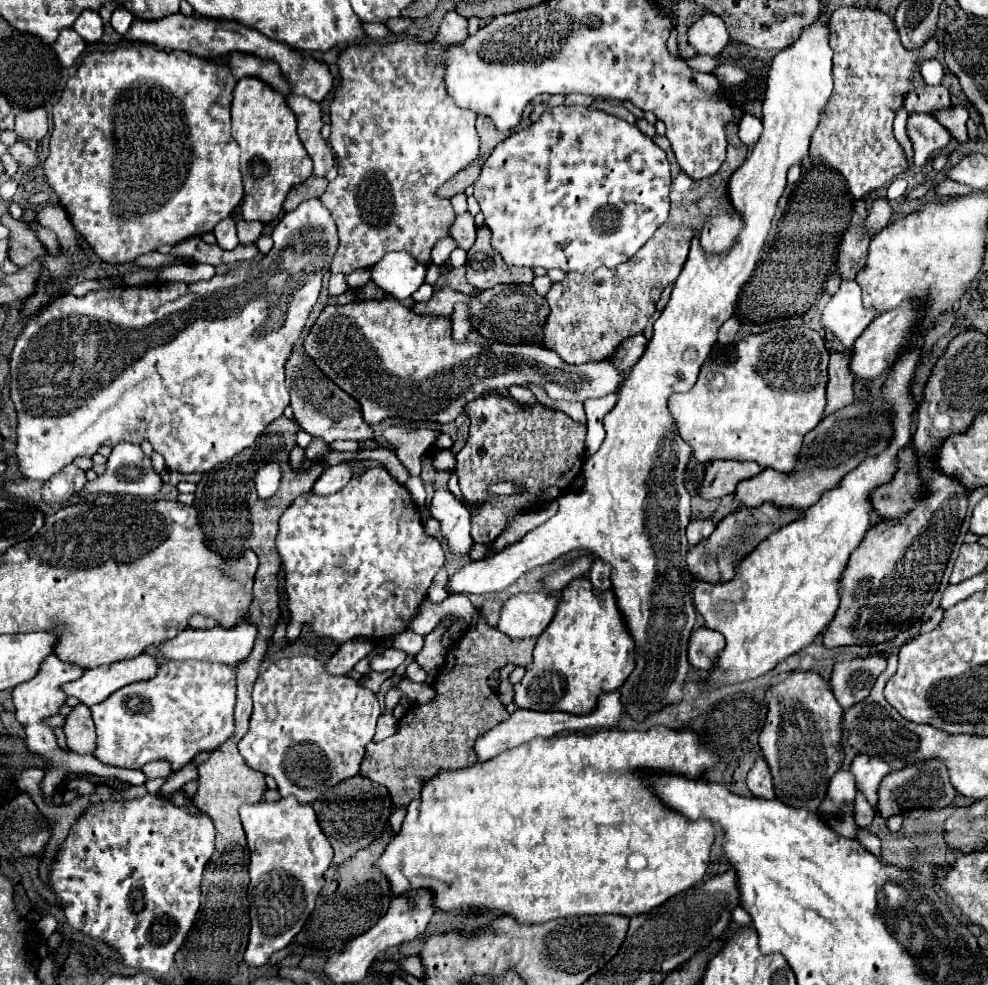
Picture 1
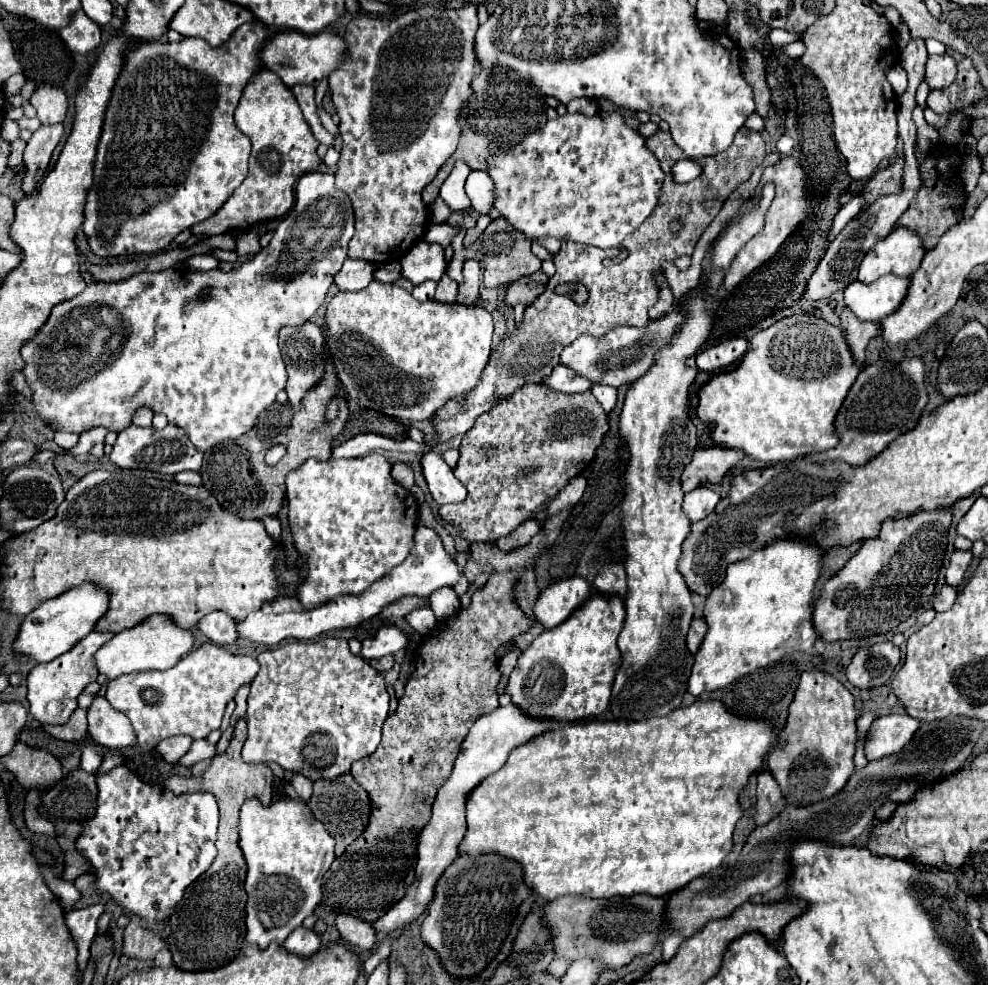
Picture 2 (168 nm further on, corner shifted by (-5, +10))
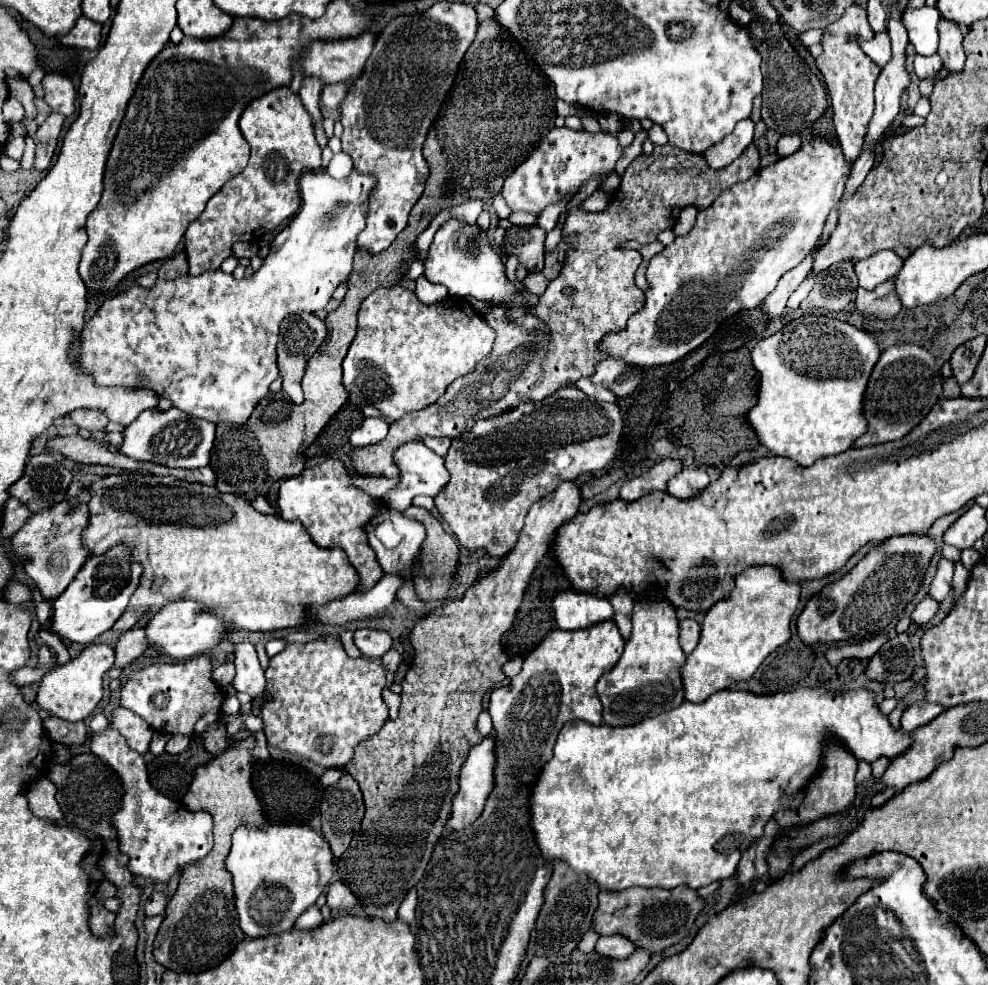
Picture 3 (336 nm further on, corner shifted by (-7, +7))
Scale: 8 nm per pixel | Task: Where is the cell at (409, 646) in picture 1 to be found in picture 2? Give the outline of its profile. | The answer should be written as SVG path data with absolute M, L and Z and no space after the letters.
M419 607L415 611L411 611L407 615L407 623L421 635L427 635L435 625L437 625L437 619L431 611L431 607Z

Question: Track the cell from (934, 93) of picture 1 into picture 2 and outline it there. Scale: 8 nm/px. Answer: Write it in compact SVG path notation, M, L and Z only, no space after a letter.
M951 55L929 57L929 63L925 65L925 81L929 83L931 89L949 87L955 79L955 73L957 73L957 63Z

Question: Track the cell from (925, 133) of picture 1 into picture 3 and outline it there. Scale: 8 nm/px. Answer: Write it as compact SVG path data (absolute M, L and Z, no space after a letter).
M917 54L913 60L913 66L915 66L915 74L919 76L919 80L923 80L929 76L935 76L937 70L941 70L941 58L939 58L939 54L933 54L933 56Z

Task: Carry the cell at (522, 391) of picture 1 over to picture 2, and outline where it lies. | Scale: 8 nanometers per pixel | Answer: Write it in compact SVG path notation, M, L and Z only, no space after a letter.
M557 365L553 369L553 373L549 375L549 379L543 379L543 385L549 387L551 391L561 391L561 393L581 393L591 389L591 381L585 377L575 375L571 369Z

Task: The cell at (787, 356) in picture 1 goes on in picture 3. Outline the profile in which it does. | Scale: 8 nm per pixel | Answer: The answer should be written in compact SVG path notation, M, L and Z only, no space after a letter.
M805 316L789 322L781 332L759 340L751 352L753 366L761 374L761 384L759 402L749 410L747 422L757 432L761 444L765 444L775 456L791 458L799 462L799 466L811 466L823 456L849 450L853 442L867 432L863 394L879 354L881 350L871 334L837 318Z

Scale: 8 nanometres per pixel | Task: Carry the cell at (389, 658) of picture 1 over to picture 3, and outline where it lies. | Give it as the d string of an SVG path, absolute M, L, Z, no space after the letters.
M355 630L353 640L367 658L381 658L391 648L391 636L381 630Z

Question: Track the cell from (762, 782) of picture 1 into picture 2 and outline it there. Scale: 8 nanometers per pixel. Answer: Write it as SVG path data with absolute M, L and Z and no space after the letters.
M763 769L757 773L757 813L755 813L755 823L763 825L769 823L779 809L785 807L785 797L777 787L777 781L773 775Z

